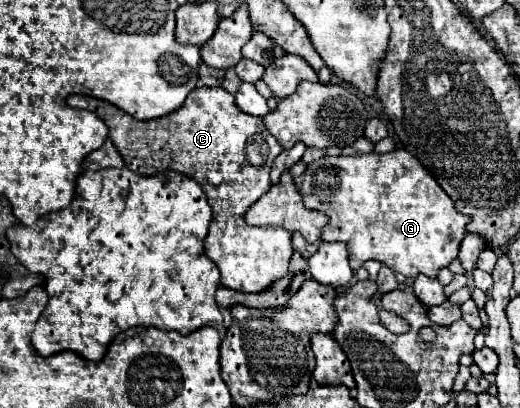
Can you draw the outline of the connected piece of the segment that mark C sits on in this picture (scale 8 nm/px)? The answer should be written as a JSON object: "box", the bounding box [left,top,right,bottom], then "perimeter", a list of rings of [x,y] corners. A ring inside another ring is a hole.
{"box":[68,86,294,292],"perimeter":[[[216,86],[216,88],[194,88],[184,106],[180,106],[178,110],[170,112],[168,116],[162,118],[154,118],[154,120],[136,120],[134,116],[126,114],[124,110],[120,110],[118,106],[106,102],[106,100],[98,100],[86,94],[72,94],[68,96],[68,106],[72,108],[82,108],[82,110],[90,110],[94,112],[98,118],[104,120],[104,124],[110,130],[110,140],[116,144],[118,152],[122,154],[126,168],[130,168],[132,172],[138,174],[152,174],[152,172],[162,172],[162,170],[176,170],[176,172],[184,172],[186,176],[190,176],[192,180],[196,180],[198,184],[204,184],[204,192],[211,202],[213,218],[208,228],[208,236],[206,236],[206,256],[210,256],[216,266],[220,268],[220,284],[238,292],[262,292],[266,290],[276,278],[282,278],[288,272],[288,262],[290,256],[294,252],[292,248],[292,234],[284,232],[282,228],[272,228],[272,226],[248,226],[244,222],[244,214],[246,210],[260,200],[268,190],[270,190],[270,166],[274,162],[274,158],[282,152],[280,144],[274,140],[274,136],[266,130],[262,118],[250,116],[246,112],[242,112],[236,104],[234,104],[234,96],[230,92],[226,92],[224,88]],[[208,168],[214,168],[218,172],[222,172],[224,176],[223,182],[216,188],[210,186],[204,180],[204,172]]]}

